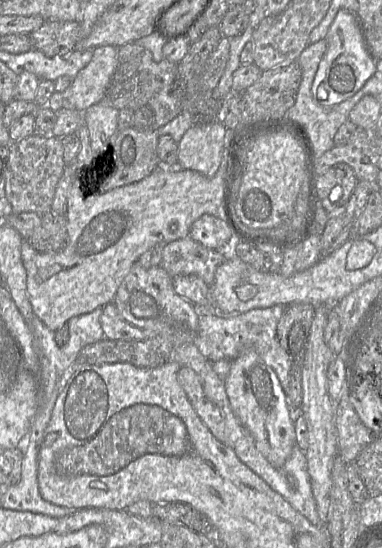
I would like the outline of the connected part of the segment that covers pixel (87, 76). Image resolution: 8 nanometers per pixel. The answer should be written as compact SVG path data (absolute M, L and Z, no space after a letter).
M107 45L93 49L93 55L63 93L64 108L84 112L103 101L117 66L118 48Z

